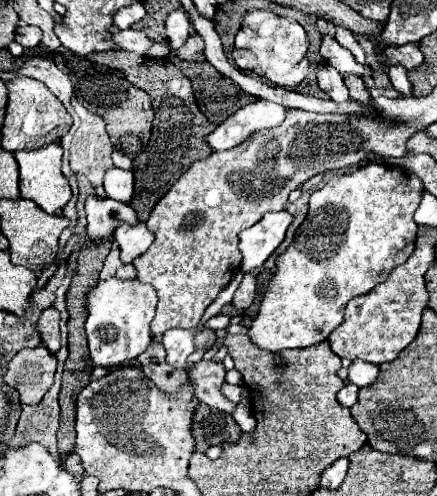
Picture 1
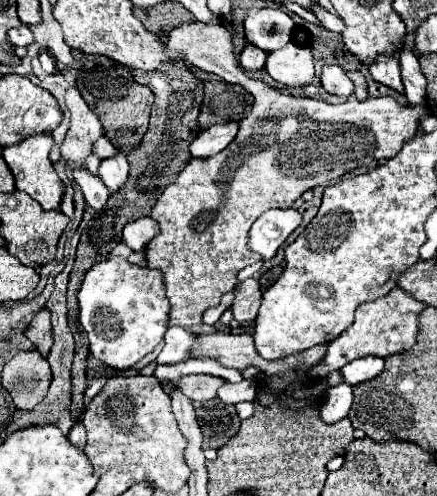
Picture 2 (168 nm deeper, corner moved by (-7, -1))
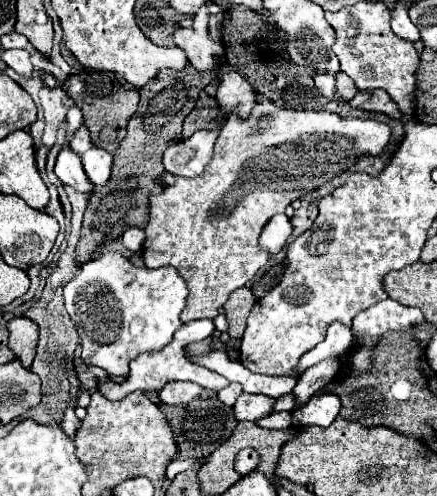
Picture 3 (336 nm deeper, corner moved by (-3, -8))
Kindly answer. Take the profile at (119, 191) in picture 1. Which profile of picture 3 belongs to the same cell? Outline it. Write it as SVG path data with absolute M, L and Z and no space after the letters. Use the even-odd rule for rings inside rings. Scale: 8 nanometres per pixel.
M91 146L91 148L83 154L85 174L89 176L91 184L95 184L95 186L105 186L105 184L109 182L111 164L113 164L113 158L111 158L111 154L109 154L107 150L103 150L103 148Z

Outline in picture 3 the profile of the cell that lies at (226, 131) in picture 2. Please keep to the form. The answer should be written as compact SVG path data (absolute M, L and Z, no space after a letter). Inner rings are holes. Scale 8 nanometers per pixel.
M199 130L191 138L169 146L163 154L163 168L173 176L195 178L205 170L205 164L213 158L213 146L217 130Z

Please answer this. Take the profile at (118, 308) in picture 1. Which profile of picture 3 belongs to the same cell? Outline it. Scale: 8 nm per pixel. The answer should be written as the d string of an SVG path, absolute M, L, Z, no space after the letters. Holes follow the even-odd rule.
M105 252L85 264L81 264L79 272L63 286L63 298L65 308L75 322L75 328L81 338L83 348L83 362L87 366L99 366L109 376L127 376L129 374L129 362L135 360L143 352L153 352L163 348L171 342L173 332L181 326L179 314L185 308L187 298L187 284L179 276L179 272L171 266L165 268L145 268L145 266L133 266L131 260L127 260L119 252Z

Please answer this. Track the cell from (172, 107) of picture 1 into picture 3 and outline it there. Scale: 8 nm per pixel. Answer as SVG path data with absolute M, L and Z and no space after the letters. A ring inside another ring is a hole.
M187 64L187 68L183 70L163 70L159 72L159 76L155 76L155 80L149 80L139 92L141 92L141 100L139 100L139 108L137 112L131 116L131 120L127 122L127 134L121 140L119 148L113 154L113 170L111 170L111 180L99 188L95 186L89 198L89 206L85 210L83 216L83 228L81 228L81 238L77 244L77 262L83 264L87 260L93 258L93 252L105 244L115 240L117 236L121 236L127 228L137 226L137 228L145 228L147 220L149 220L149 196L163 192L163 176L165 176L165 168L161 164L161 156L165 152L167 146L175 144L181 140L181 124L187 118L187 114L195 108L195 102L199 98L199 92L215 78L215 72L199 72L195 68L191 68L191 64Z

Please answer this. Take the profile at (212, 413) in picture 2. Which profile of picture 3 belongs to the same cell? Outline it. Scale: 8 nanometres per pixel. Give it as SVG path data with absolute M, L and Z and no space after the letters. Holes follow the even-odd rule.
M199 398L185 406L163 406L161 412L165 414L173 438L177 444L177 456L175 458L207 458L215 448L219 448L237 426L237 420L233 416L233 408L225 406L219 398Z

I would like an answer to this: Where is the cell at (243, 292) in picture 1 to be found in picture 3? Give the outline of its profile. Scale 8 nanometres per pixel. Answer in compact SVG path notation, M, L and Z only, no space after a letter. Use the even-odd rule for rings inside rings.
M237 288L235 292L231 292L229 300L225 302L225 316L227 316L227 324L229 324L229 330L227 334L231 338L241 338L243 332L245 332L245 324L247 324L247 316L251 312L255 304L255 298L251 294L249 288Z

